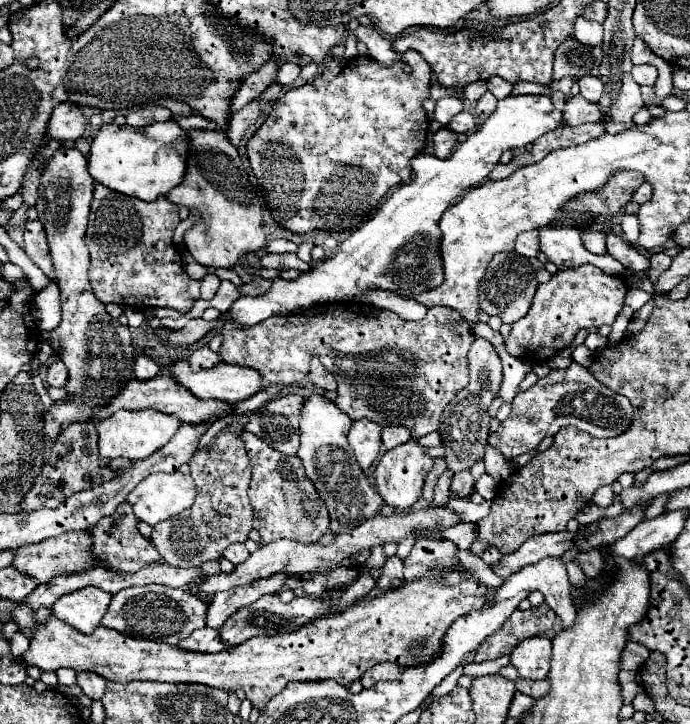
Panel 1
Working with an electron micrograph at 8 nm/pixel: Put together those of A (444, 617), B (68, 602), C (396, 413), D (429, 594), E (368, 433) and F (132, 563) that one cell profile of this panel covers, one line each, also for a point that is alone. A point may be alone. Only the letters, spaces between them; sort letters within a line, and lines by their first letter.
A D
B
C
E
F

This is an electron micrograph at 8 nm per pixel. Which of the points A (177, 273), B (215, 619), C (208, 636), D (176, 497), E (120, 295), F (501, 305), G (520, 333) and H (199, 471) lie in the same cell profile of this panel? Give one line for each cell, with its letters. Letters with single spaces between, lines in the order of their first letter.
A E
B
C
D
F
G
H

